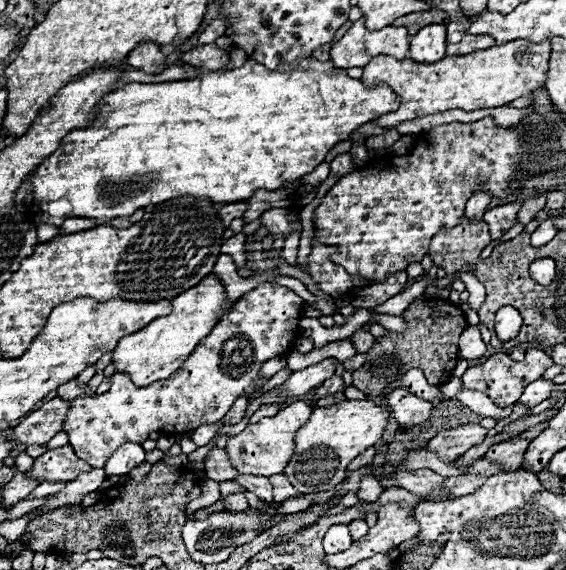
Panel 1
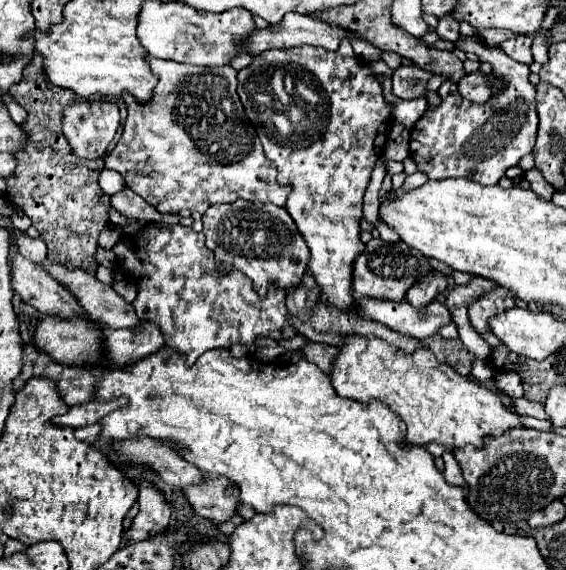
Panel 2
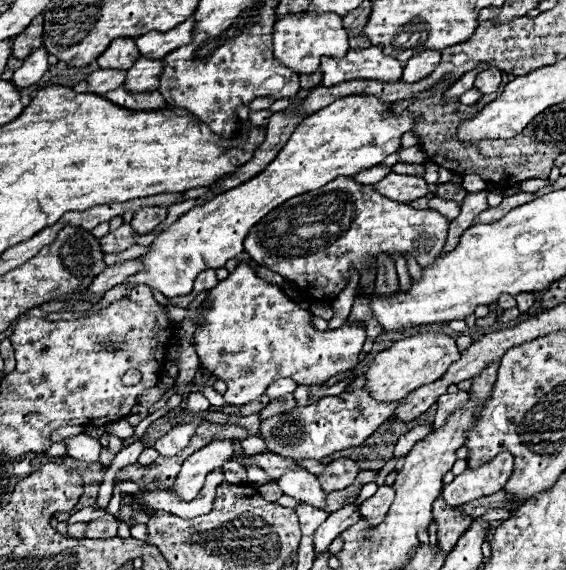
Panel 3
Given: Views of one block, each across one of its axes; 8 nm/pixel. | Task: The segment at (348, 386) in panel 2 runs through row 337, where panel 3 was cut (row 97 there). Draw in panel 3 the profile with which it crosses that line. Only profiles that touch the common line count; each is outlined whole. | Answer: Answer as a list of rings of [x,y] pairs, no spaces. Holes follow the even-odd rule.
[[[350,96],[334,100],[300,122],[278,156],[258,176],[214,196],[202,206],[190,208],[174,224],[160,230],[150,242],[148,252],[138,256],[144,268],[128,276],[124,284],[146,284],[166,298],[190,294],[200,272],[222,268],[228,260],[244,252],[244,238],[262,216],[294,196],[322,188],[334,178],[378,166],[400,148],[400,138],[410,128],[414,128],[412,114],[394,116],[388,110],[388,102],[378,102],[378,98]]]

